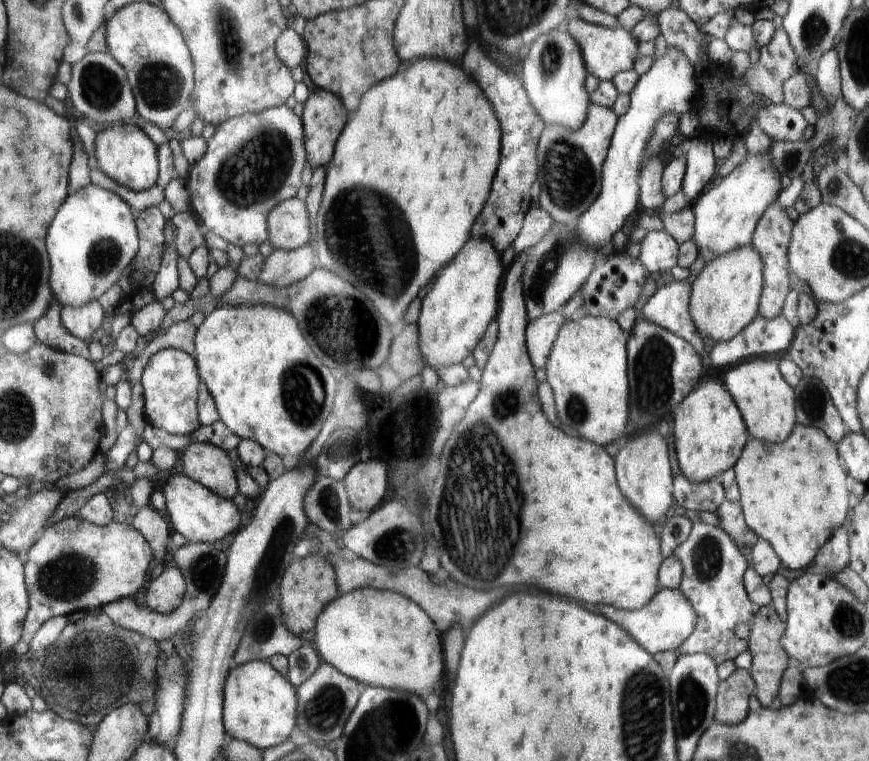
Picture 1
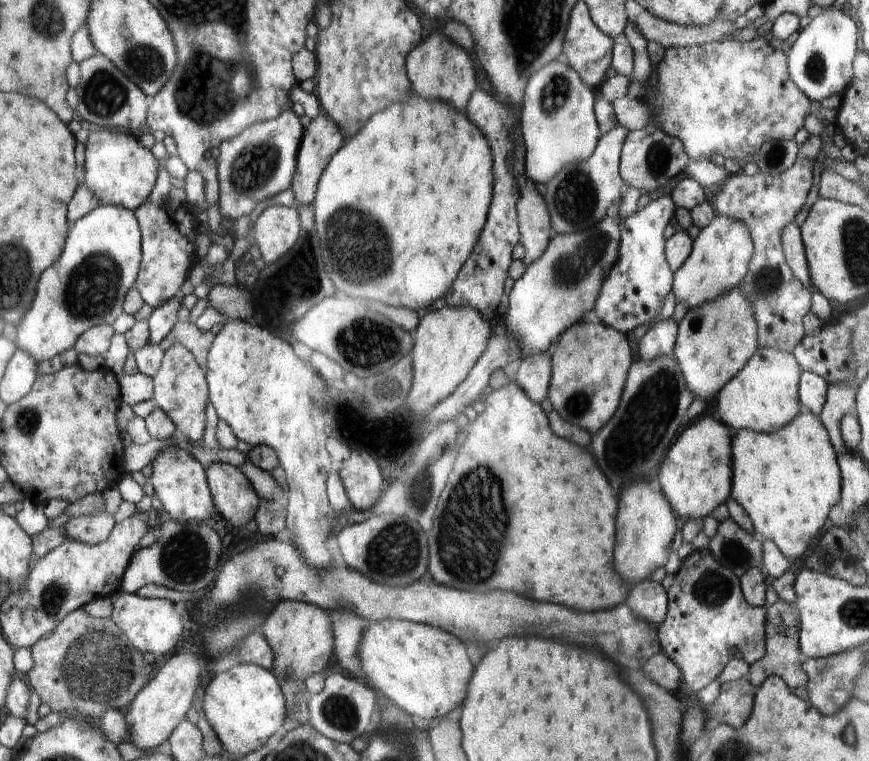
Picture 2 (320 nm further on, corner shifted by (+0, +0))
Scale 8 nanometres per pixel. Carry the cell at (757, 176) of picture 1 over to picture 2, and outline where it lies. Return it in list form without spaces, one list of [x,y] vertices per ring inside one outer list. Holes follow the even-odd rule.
[[[716,214],[712,222],[701,229],[698,238],[693,240],[690,256],[674,275],[675,302],[686,304],[690,310],[720,299],[727,291],[744,282],[752,256],[753,240],[747,226],[729,216]]]

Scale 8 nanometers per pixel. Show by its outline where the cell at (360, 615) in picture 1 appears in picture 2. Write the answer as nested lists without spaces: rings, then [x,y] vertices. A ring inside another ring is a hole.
[[[382,620],[382,622],[370,624],[370,636],[363,635],[359,657],[364,677],[368,677],[377,689],[385,692],[397,707],[419,720],[420,718],[428,718],[428,720],[440,718],[450,714],[454,708],[458,708],[458,704],[462,704],[468,694],[468,682],[474,672],[464,644],[458,642],[458,638],[454,638],[452,633],[428,624],[416,624],[406,620]]]

